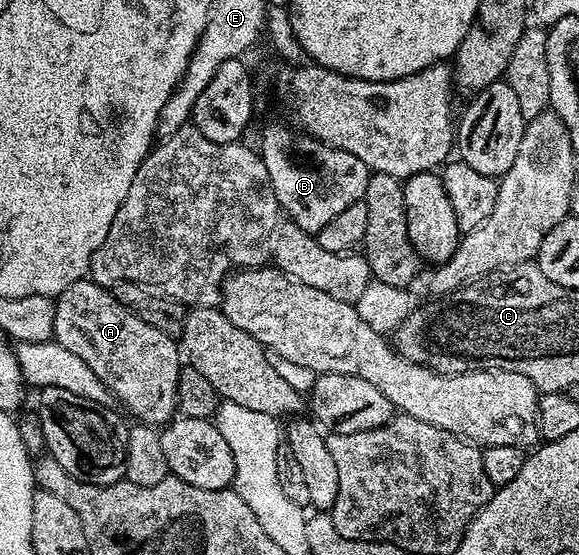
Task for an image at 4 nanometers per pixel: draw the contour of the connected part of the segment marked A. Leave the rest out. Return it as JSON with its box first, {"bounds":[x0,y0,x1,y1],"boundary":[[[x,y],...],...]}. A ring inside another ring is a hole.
{"bounds":[55,280,181,428],"boundary":[[[84,280],[81,282],[73,282],[69,288],[65,288],[59,295],[59,298],[55,302],[55,334],[59,345],[67,346],[74,354],[81,356],[85,360],[87,366],[93,368],[93,372],[100,376],[106,376],[112,378],[116,382],[115,390],[119,393],[120,398],[127,404],[128,408],[136,414],[140,423],[148,426],[154,426],[156,428],[162,427],[164,424],[171,421],[177,414],[177,403],[179,397],[177,396],[177,380],[179,379],[179,371],[181,369],[181,350],[177,345],[176,339],[172,335],[161,332],[157,328],[153,328],[153,324],[149,324],[145,320],[141,320],[138,316],[132,312],[130,308],[123,305],[114,293],[106,286],[98,286],[96,282],[90,280]]]}

